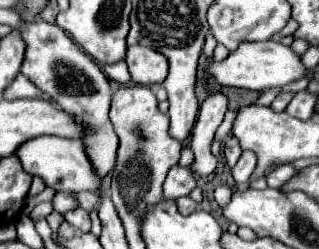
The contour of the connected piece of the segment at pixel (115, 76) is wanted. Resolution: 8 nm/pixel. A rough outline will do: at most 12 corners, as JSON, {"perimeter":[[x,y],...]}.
{"perimeter":[[125,61],[115,65],[103,65],[111,81],[123,83],[131,81]]}

